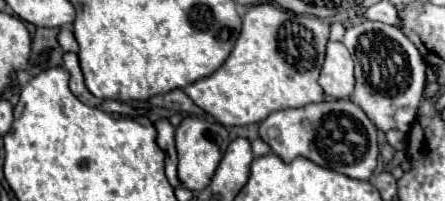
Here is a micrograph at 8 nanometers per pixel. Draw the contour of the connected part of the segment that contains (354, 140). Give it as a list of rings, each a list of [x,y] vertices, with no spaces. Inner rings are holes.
[[[325,100],[321,104],[273,112],[259,124],[259,138],[267,142],[271,152],[283,158],[283,162],[303,156],[317,166],[331,168],[355,180],[371,180],[379,156],[377,128],[351,100]]]

